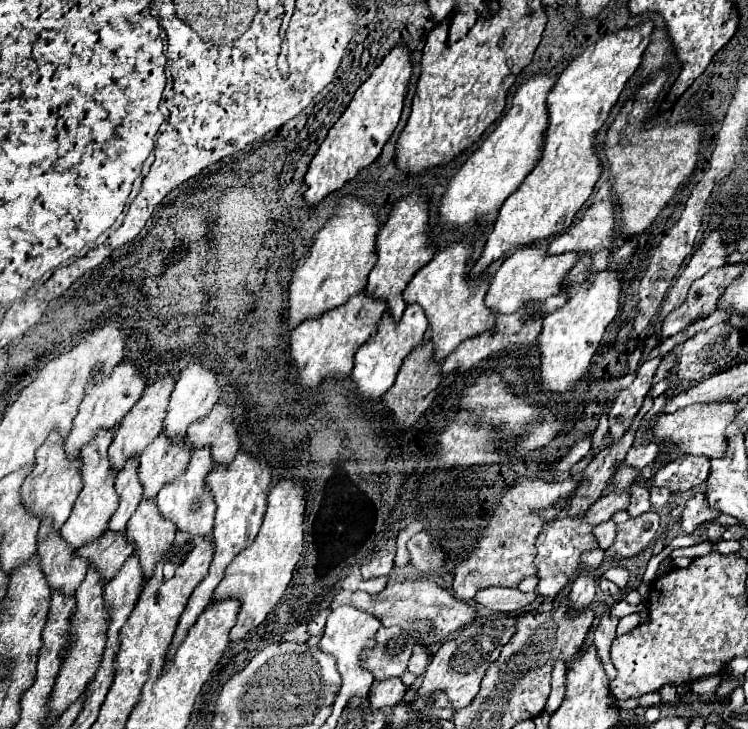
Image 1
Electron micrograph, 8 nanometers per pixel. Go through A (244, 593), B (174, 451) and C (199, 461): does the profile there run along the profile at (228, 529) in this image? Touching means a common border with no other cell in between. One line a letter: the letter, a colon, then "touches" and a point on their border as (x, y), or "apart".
A: touches (248, 546)
B: apart
C: touches (212, 499)

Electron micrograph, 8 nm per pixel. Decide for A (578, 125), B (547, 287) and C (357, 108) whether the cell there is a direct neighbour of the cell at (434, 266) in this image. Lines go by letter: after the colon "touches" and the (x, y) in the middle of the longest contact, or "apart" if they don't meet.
A: touches (474, 278)
B: touches (485, 303)
C: apart

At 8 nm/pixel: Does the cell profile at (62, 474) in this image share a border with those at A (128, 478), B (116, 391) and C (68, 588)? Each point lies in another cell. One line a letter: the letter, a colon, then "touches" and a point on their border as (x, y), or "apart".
A: apart
B: touches (66, 454)
C: touches (50, 526)

